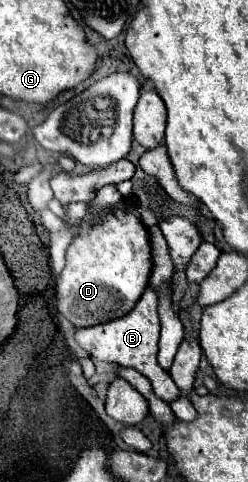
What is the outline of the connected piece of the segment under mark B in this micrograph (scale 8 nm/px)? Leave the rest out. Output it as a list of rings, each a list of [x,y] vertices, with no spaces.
[[[148,286],[132,312],[128,312],[122,318],[110,320],[106,324],[76,328],[74,340],[80,348],[84,348],[96,360],[104,360],[104,362],[110,362],[110,364],[118,364],[118,366],[134,368],[134,370],[142,372],[150,380],[156,396],[162,398],[164,402],[172,402],[180,396],[180,390],[174,384],[169,372],[162,370],[160,364],[158,364],[158,336],[160,336],[158,302],[160,302],[160,296],[158,296],[156,288]]]

